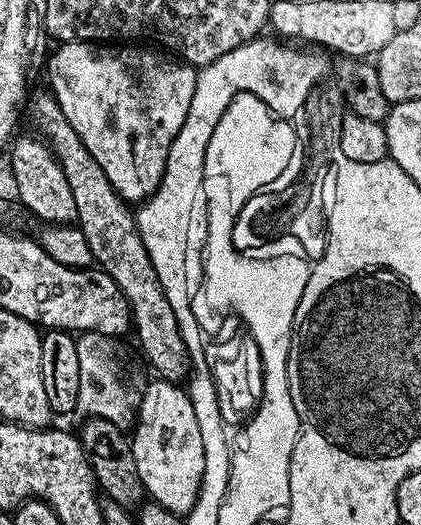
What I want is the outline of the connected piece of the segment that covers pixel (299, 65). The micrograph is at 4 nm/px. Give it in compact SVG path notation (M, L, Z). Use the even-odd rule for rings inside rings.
M258 37L249 43L231 49L214 63L200 68L197 77L195 97L191 97L191 107L183 126L173 139L168 150L167 165L160 179L155 194L149 196L135 211L135 222L143 245L150 254L151 263L155 267L163 293L178 322L179 333L182 334L183 345L189 354L191 370L187 378L187 390L191 405L195 405L195 418L199 423L211 426L211 433L205 435L203 443L209 443L209 451L213 455L221 455L217 451L217 442L226 441L225 428L222 426L221 411L217 408L217 387L213 384L213 373L210 364L205 364L203 356L197 352L197 342L201 339L201 327L197 324L197 315L193 312L193 303L189 300L189 275L185 272L185 254L191 242L191 209L200 196L203 156L207 142L213 136L213 127L217 127L229 111L229 97L245 95L245 91L255 91L259 97L265 97L271 111L277 115L276 122L305 121L308 117L307 97L313 92L318 82L313 70L317 63L313 60L312 50L296 51L296 46L286 45L276 38Z

